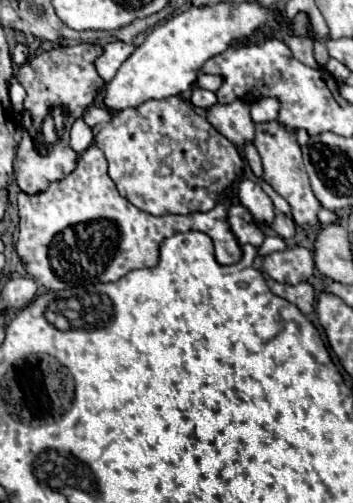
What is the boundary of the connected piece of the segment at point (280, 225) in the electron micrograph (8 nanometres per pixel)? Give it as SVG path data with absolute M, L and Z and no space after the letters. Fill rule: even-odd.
M277 213L277 215L275 215L271 227L273 227L273 231L275 231L279 237L283 237L283 239L291 239L291 237L295 235L295 223L293 223L293 219L287 217L287 215L283 215L283 213Z

